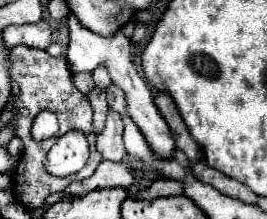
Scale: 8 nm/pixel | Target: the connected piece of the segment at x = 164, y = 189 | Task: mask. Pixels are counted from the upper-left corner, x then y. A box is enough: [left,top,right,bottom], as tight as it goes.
[135,181,183,199]

